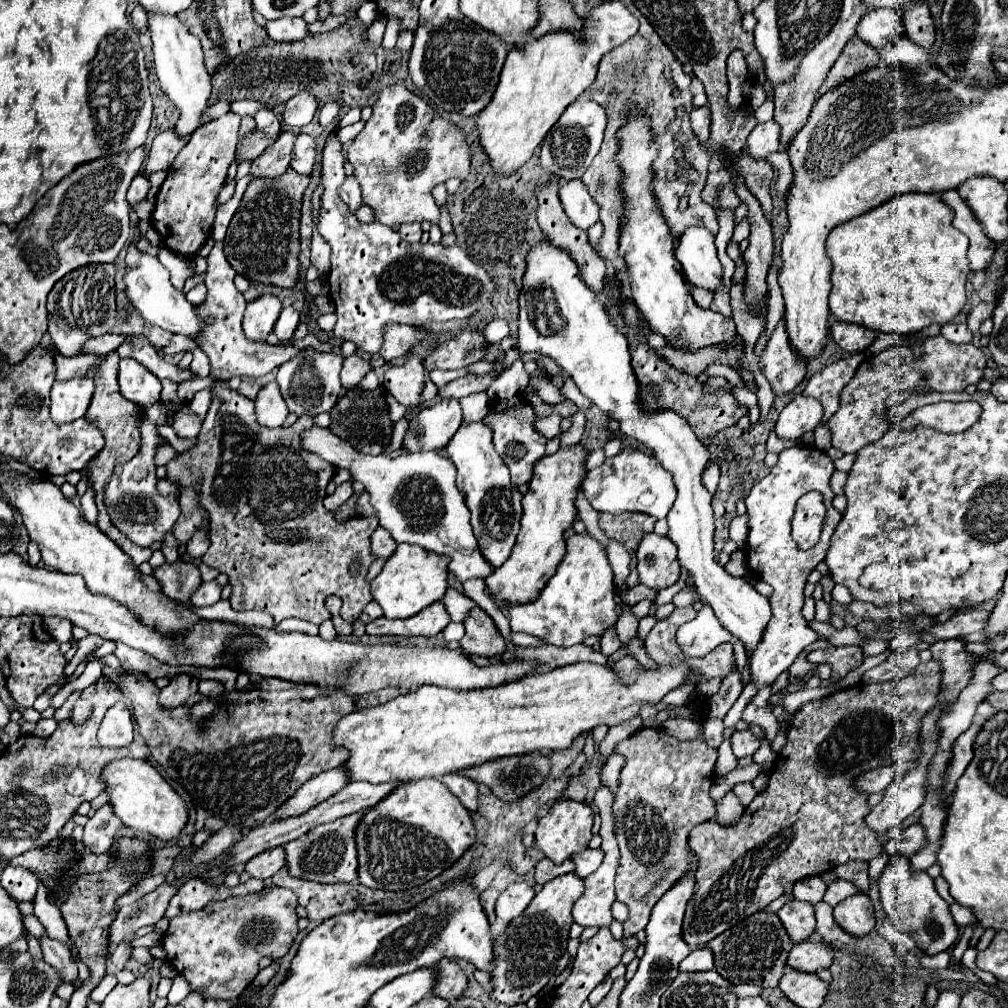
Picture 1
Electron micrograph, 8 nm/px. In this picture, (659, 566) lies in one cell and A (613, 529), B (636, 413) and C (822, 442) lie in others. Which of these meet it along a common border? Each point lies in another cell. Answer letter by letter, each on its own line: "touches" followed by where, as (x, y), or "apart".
A: touches (641, 540)
B: touches (676, 550)
C: apart

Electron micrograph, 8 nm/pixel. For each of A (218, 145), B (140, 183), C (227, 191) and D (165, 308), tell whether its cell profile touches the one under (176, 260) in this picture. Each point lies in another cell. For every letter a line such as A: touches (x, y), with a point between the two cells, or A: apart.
A: touches (177, 252)
B: apart
C: apart
D: touches (169, 274)

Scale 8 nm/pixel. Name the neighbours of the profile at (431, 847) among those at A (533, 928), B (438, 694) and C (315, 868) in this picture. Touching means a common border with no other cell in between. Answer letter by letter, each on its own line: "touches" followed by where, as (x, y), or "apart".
A: apart
B: touches (420, 779)
C: touches (355, 845)

